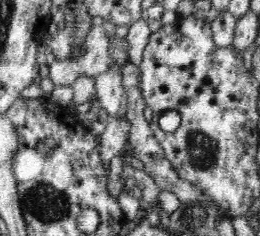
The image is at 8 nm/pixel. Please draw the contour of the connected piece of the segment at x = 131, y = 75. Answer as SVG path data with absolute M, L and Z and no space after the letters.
M129 63L125 68L122 69L123 78L123 89L125 89L125 93L127 93L127 112L126 117L129 119L131 123L130 135L128 136L128 144L129 151L131 154L138 158L143 163L142 171L145 171L147 175L149 175L156 182L158 188L163 190L168 190L169 192L173 192L179 197L179 201L181 203L185 202L196 202L203 203L205 205L211 204L215 211L219 212L223 218L233 218L230 216L228 212L224 212L222 208L211 199L211 197L207 197L207 194L201 192L200 188L197 188L196 185L193 185L191 182L181 178L178 175L178 172L175 170L175 167L167 157L165 156L163 147L161 143L156 139L156 136L153 134L153 130L150 127L149 122L143 116L143 110L146 107L146 102L144 101L143 92L141 90L141 69L139 66Z

